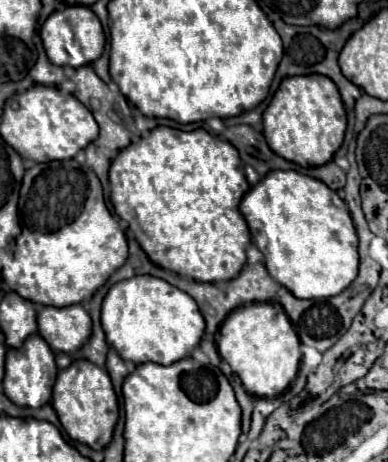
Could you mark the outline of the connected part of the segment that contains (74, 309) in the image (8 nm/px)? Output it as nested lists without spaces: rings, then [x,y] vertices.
[[[81,304],[55,308],[43,306],[37,316],[39,334],[53,346],[53,350],[75,352],[91,336],[91,318]]]

